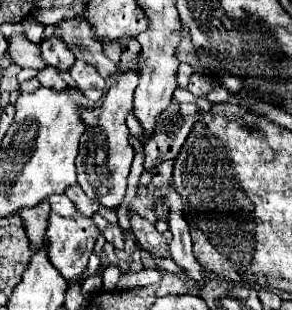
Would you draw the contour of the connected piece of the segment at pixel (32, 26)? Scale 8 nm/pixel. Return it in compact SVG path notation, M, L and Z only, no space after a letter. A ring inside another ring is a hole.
M27 17L22 21L22 25L24 27L24 32L27 38L34 42L40 43L41 35L44 31L44 26L35 21L32 17Z

